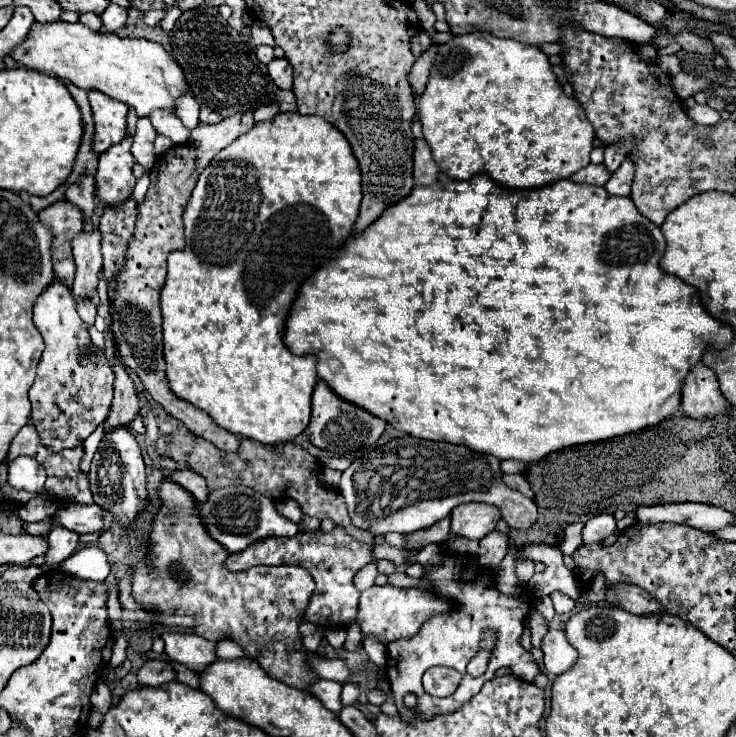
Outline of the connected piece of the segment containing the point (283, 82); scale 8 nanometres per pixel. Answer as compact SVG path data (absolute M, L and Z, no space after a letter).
M274 58L268 64L268 74L278 88L282 88L282 90L292 88L292 68L290 68L286 58Z

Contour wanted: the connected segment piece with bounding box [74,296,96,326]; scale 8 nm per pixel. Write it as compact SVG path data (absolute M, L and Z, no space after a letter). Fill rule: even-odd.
M74 296L74 300L76 300L76 308L78 308L78 314L84 320L84 324L86 326L92 326L94 324L94 318L96 318L96 306L90 300L80 302L80 298L76 298L76 296Z

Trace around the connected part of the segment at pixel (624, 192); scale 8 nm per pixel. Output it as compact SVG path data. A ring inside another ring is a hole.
M626 158L622 162L622 166L610 176L610 180L606 182L606 190L612 196L630 196L630 186L632 186L632 178L634 178L634 166L632 162Z

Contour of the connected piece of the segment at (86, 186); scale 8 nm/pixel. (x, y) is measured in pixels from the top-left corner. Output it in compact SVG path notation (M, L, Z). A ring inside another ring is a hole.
M86 172L66 190L66 198L70 202L74 202L86 218L90 218L92 210L94 210L94 188L96 188L94 176L90 172Z

